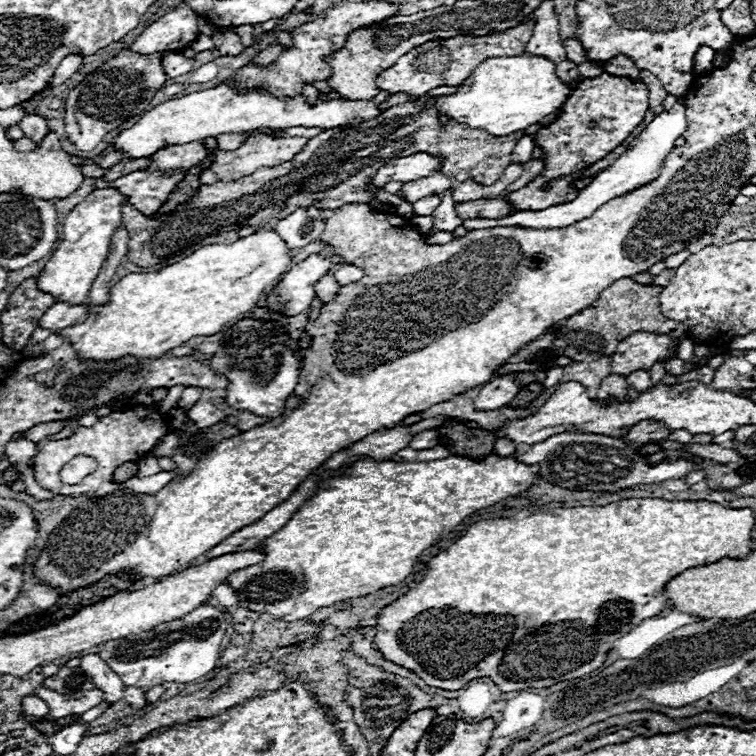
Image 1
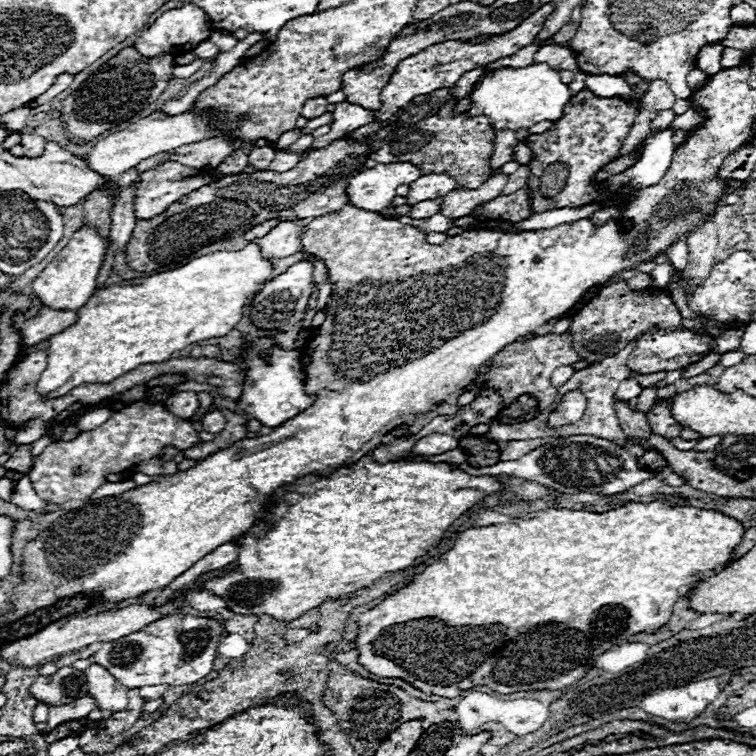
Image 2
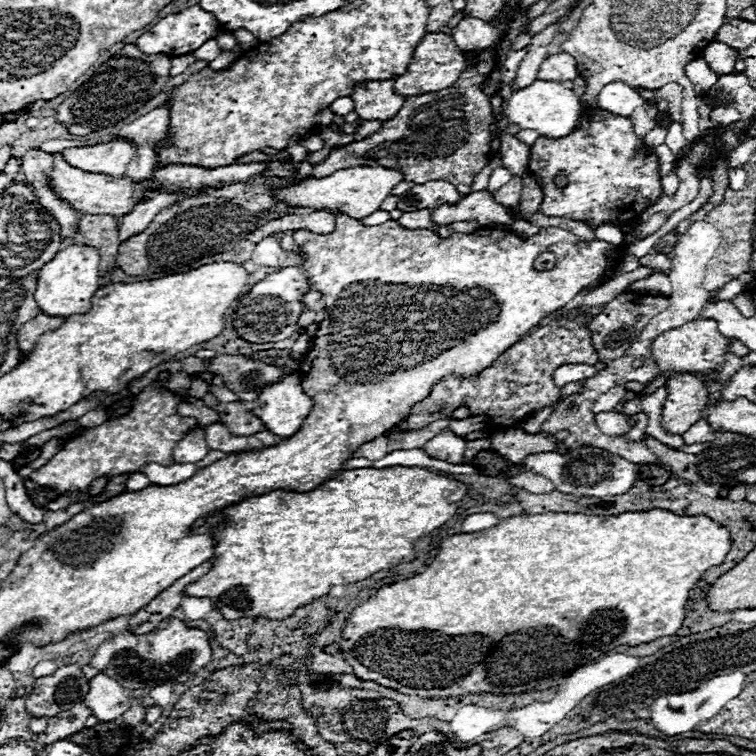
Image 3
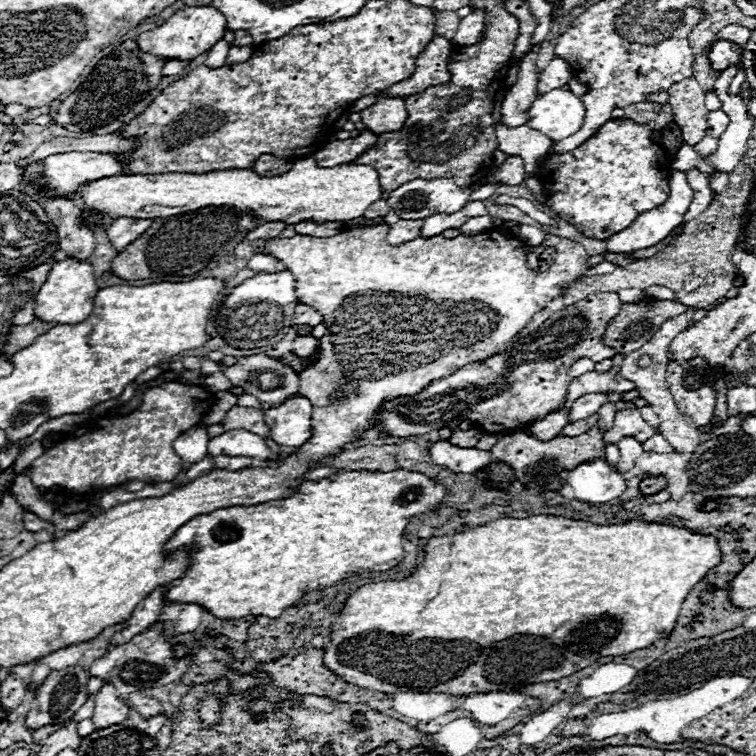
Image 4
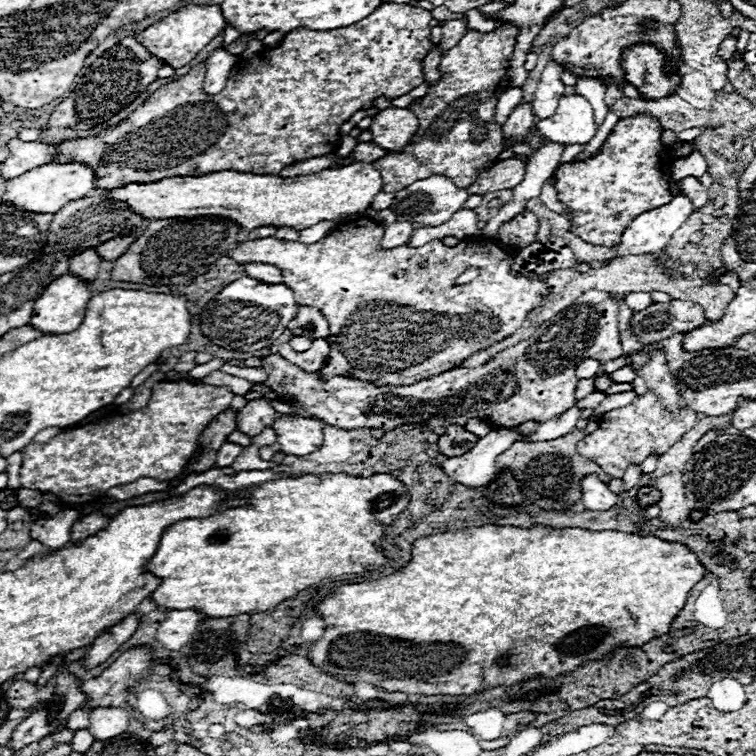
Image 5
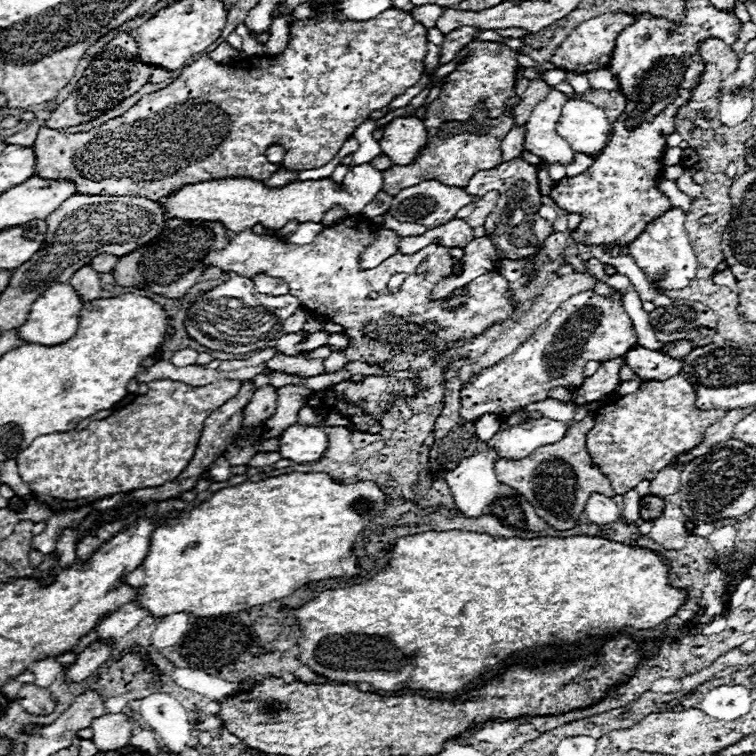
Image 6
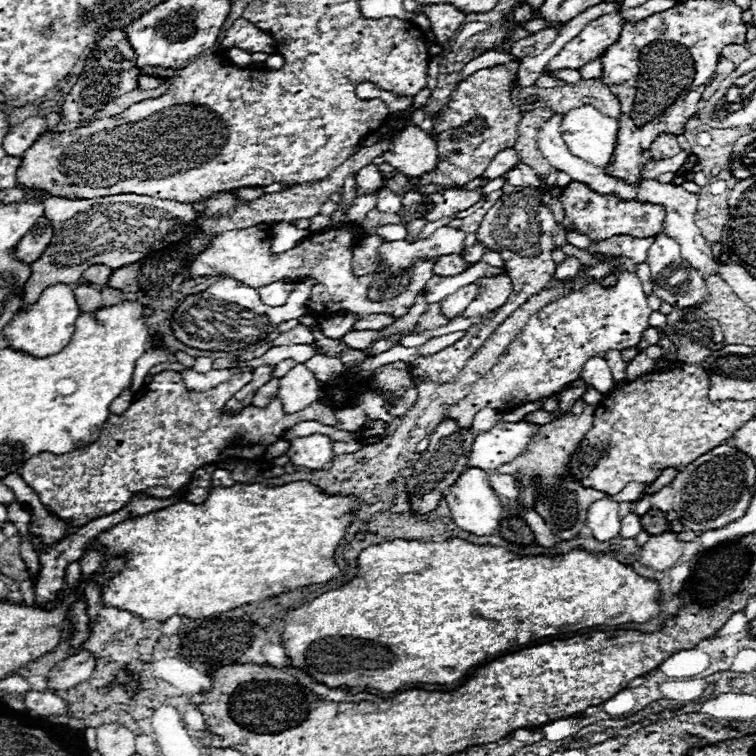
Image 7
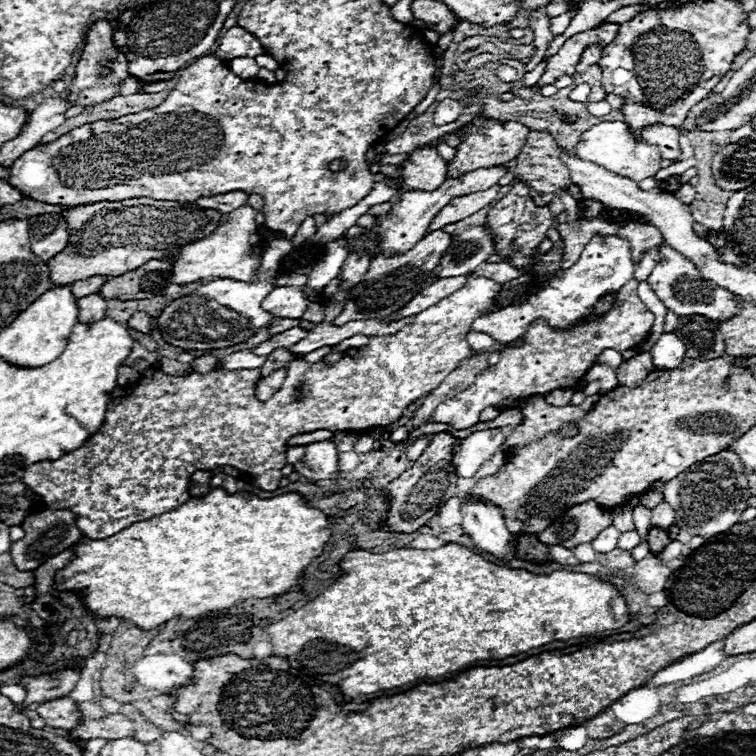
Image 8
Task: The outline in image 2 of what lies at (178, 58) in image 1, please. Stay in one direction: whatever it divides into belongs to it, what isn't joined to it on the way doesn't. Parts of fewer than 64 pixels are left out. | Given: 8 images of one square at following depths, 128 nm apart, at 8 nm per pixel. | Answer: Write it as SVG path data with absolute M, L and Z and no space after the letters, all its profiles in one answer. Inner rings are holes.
M196 58L196 60L194 60L192 64L188 64L188 66L174 66L172 76L174 76L174 78L188 78L188 76L192 76L202 64L204 64L204 60Z

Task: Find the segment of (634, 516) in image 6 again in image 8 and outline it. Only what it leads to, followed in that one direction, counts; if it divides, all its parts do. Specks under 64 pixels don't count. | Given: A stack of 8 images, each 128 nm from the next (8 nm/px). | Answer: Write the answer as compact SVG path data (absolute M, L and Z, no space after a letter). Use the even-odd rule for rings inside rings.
M624 532L624 534L620 536L620 540L618 540L618 548L620 548L620 550L626 550L626 552L632 552L634 546L638 546L638 544L640 544L638 532Z

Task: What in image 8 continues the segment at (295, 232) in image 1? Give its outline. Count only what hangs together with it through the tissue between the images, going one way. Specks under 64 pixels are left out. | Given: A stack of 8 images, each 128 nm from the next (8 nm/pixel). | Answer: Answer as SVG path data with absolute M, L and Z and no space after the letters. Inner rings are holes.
M274 288L264 300L262 300L262 308L266 308L266 312L270 312L276 318L302 318L304 310L306 310L306 296L300 288Z

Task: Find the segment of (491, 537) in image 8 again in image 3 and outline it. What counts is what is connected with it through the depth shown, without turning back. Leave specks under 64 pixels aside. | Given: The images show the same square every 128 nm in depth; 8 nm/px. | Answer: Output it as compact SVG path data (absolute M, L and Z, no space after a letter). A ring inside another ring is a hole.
M442 430L438 436L426 442L422 450L436 460L444 460L450 464L468 464L468 460L464 458L464 450L466 450L464 438L452 434L450 430Z

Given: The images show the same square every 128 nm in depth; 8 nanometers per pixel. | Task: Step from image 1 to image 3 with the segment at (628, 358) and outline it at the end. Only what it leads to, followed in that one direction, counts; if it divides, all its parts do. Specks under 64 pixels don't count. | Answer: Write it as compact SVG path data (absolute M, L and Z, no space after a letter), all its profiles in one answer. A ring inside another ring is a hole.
M692 320L690 324L660 334L652 342L652 360L662 372L704 372L704 376L714 376L714 372L724 364L728 346L730 338L718 332L714 320Z

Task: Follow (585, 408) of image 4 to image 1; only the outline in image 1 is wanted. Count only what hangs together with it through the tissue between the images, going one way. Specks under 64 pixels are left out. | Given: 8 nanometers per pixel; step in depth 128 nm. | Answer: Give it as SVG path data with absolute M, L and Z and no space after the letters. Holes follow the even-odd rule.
M636 370L636 372L632 372L632 374L626 376L626 382L628 382L628 386L636 388L638 392L644 392L646 388L650 388L650 372Z

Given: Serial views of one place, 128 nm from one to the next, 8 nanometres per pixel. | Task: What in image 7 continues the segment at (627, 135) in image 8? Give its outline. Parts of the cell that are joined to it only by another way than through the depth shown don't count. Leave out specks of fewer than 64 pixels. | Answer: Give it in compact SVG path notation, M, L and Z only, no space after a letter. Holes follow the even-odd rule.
M582 106L564 114L560 130L574 156L606 168L612 162L618 128L620 122L616 118L608 118L592 106ZM682 150L678 156L670 158L670 160L648 160L640 172L640 178L642 180L650 180L650 178L656 178L664 172L676 172L680 170L680 166L688 160L688 154Z

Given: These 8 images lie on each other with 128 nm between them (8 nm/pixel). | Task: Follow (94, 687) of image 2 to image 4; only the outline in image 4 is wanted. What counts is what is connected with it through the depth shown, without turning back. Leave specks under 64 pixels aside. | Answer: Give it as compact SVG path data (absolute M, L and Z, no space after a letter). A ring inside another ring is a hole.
M104 684L102 690L94 698L94 714L92 714L92 724L96 730L122 724L128 718L128 706L124 704L122 698L116 696L116 688L112 684Z

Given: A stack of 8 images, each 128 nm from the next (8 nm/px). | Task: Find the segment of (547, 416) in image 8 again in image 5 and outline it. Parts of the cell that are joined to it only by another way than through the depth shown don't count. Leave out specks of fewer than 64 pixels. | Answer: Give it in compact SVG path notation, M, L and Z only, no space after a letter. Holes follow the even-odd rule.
M590 418L588 426L582 430L574 430L570 432L570 436L562 436L558 440L550 440L550 442L514 442L506 452L502 452L496 458L496 464L500 470L510 470L514 474L514 478L520 484L522 494L536 506L540 506L542 510L568 510L572 508L580 496L582 496L582 488L580 482L584 476L588 474L598 474L598 478L608 484L610 476L592 460L580 456L576 452L576 444L592 434L594 430L598 430L598 420Z

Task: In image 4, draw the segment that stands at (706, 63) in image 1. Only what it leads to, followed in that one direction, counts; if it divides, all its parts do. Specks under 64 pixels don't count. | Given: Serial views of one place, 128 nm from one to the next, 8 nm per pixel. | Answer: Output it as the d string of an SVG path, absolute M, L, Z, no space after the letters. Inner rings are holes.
M720 40L712 46L709 58L712 66L715 66L713 68L722 72L728 66L740 62L740 54L742 54L742 48L738 44L728 42L728 40Z

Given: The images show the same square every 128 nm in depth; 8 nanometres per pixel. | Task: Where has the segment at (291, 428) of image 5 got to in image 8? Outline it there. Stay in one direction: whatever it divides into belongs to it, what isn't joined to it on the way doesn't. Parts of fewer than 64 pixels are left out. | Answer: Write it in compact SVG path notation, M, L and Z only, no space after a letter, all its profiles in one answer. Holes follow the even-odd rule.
M330 440L306 444L306 456L294 464L296 472L310 482L318 480L332 480L336 478L338 470L338 450L336 444Z

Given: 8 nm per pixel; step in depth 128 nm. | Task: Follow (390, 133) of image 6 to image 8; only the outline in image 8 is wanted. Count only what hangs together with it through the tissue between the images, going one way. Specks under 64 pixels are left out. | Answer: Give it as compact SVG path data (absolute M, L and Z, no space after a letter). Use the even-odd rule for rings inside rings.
M420 146L408 154L402 176L408 188L432 192L446 182L446 172L446 162L438 156L438 152L434 148Z

